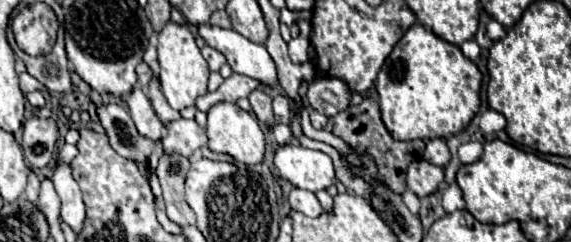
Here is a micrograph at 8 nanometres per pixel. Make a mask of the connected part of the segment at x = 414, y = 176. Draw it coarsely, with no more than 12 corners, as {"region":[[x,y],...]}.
{"region":[[415,160],[407,170],[407,188],[419,198],[443,182],[443,168]]}

